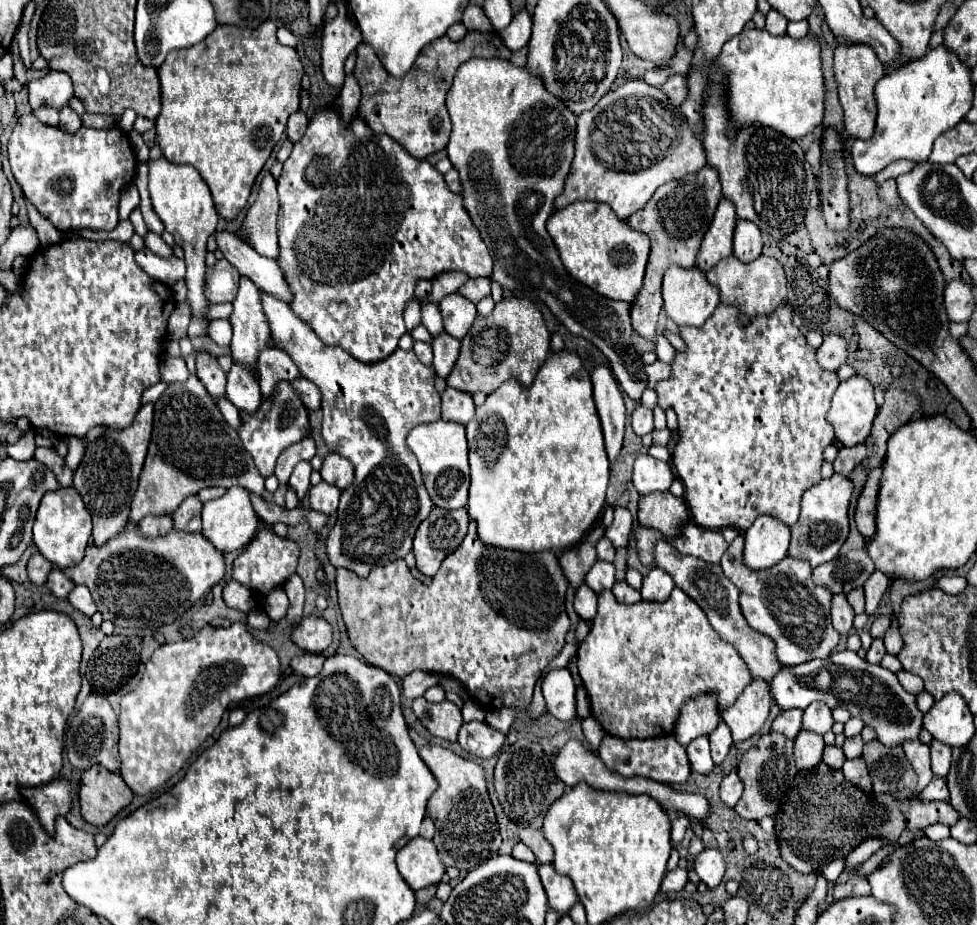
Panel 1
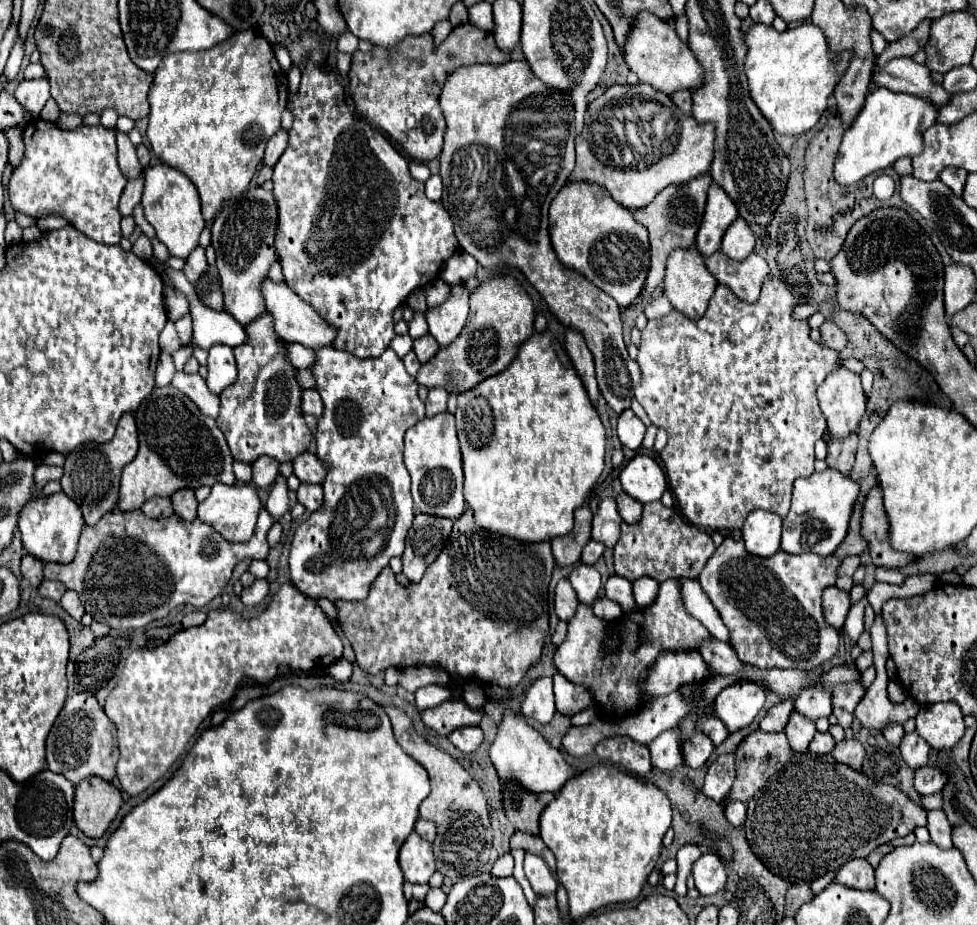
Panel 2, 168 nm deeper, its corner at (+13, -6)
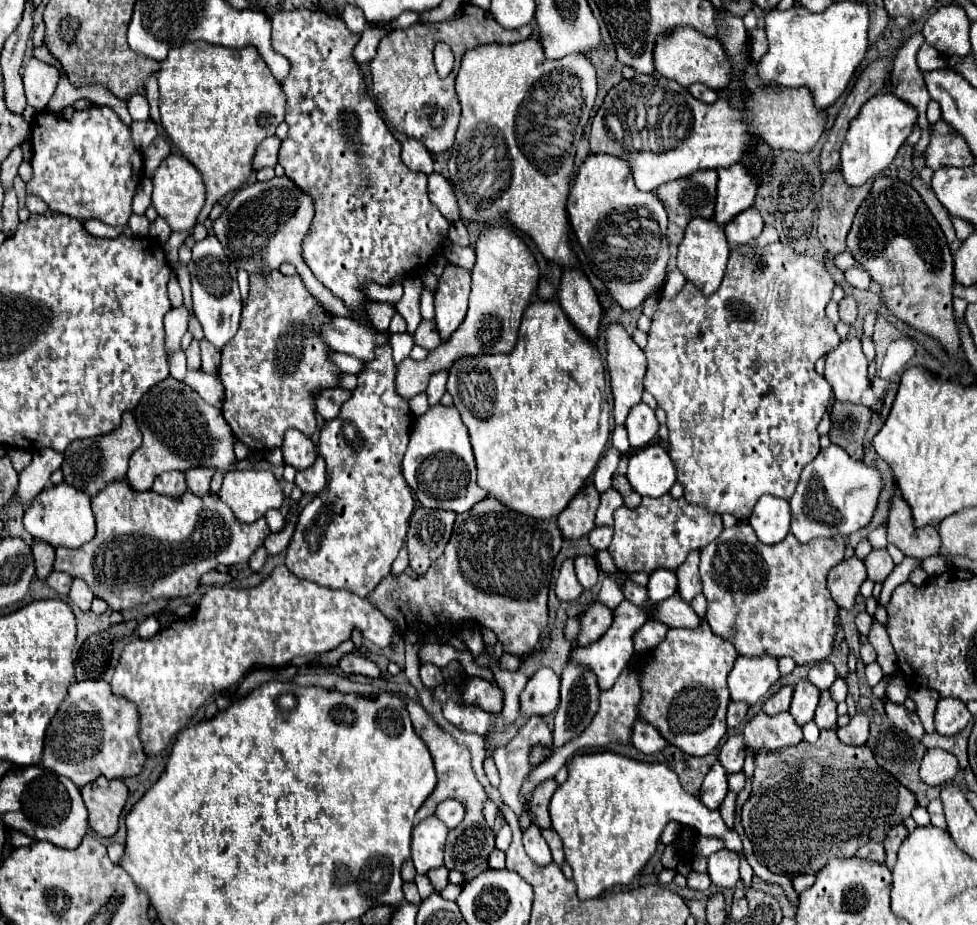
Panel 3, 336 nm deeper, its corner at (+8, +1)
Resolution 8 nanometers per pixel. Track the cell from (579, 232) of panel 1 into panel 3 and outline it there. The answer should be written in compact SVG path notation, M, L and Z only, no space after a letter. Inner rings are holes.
M602 152L588 154L570 188L566 210L570 214L570 224L576 232L578 244L586 254L588 266L592 268L594 276L604 282L610 296L624 310L638 308L648 296L654 296L662 290L666 280L666 264L670 258L668 238L666 238L668 216L656 192L642 192L636 188L628 162L624 162L618 156L602 154Z

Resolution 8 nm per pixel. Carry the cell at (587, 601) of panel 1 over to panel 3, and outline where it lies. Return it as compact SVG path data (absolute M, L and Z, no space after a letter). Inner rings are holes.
M572 558L564 560L554 590L556 590L556 596L558 596L560 600L576 600L576 598L582 594L584 588L582 588L582 584L580 584L578 578L576 578L574 560L572 560Z

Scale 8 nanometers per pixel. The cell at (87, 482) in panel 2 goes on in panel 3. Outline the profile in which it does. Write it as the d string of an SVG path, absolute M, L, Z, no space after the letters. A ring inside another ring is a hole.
M130 412L122 416L120 428L116 428L110 434L96 436L96 438L84 438L72 442L66 452L64 452L64 462L62 462L62 472L64 472L64 482L76 486L78 490L84 490L88 496L96 496L108 482L120 480L126 476L128 460L132 452L142 444L142 434L136 426L136 420Z

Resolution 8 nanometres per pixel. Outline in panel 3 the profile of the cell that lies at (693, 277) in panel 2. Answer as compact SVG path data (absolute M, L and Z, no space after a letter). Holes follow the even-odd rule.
M694 218L688 224L686 236L678 246L678 268L682 270L686 280L694 282L706 296L710 296L718 290L718 286L724 278L728 256L730 256L730 246L728 246L728 240L726 240L726 234L724 234L722 226L714 220Z

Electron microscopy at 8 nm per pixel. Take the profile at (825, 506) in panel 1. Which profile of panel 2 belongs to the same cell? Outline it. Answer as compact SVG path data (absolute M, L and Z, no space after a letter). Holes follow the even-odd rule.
M829 467L821 473L813 473L807 479L797 479L793 485L791 511L783 519L781 551L795 555L803 551L813 551L815 555L821 557L831 555L845 539L851 509L857 495L859 495L859 485L851 477L841 475L839 471Z

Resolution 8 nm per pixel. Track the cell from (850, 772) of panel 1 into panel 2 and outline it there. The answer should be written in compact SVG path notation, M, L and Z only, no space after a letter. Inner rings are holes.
M843 739L833 749L833 759L837 763L845 763L847 767L851 767L855 771L861 771L863 757L865 757L865 749L863 749L863 745L857 739L849 739L849 741Z

